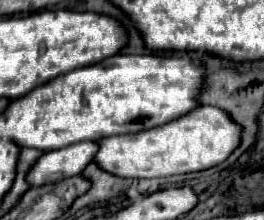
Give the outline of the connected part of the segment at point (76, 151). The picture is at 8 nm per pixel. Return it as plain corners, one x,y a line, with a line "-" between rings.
89,141
77,143
73,147
63,147
57,151
47,151
29,169
27,183
29,187
41,187
73,175
81,175
81,171
93,161
95,153
97,153
97,143

